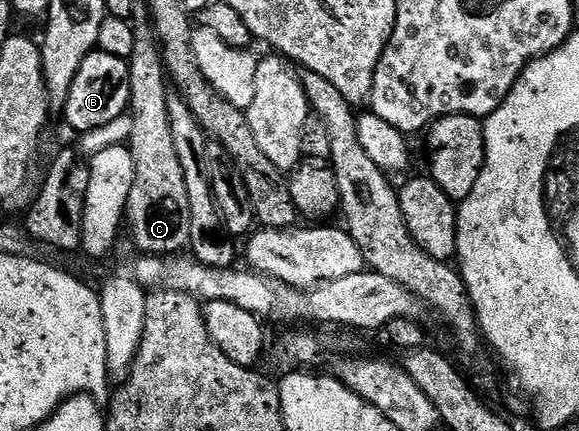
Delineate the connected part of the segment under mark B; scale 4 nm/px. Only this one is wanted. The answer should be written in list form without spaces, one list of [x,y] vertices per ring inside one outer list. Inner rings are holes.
[[[96,49],[89,53],[89,57],[85,57],[85,61],[81,61],[81,69],[77,69],[77,77],[73,77],[73,86],[69,89],[69,97],[62,104],[61,111],[76,133],[84,133],[109,125],[109,121],[128,114],[130,105],[127,60]]]

